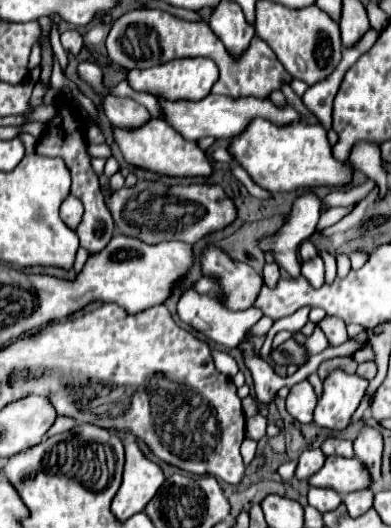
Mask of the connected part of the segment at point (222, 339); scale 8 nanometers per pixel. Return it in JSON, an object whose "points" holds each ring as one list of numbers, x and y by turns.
{"points":[[185,289,183,295,179,297,177,315,189,327,193,327,195,331,203,333,207,339,211,339,219,345,225,345,225,347,237,347,241,343,241,339,245,337,247,329,251,329,263,317,263,313,257,307,251,307,247,311,227,311,213,295,199,295,193,289]]}

